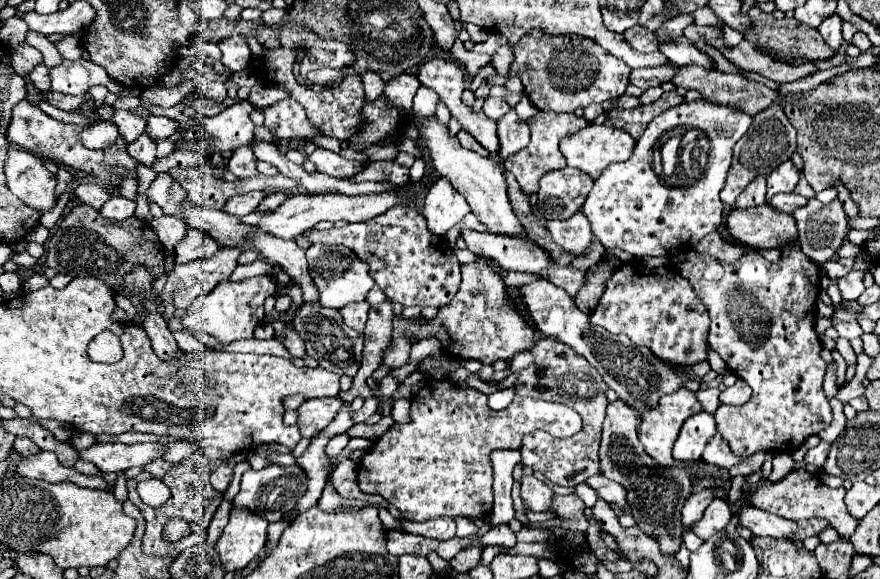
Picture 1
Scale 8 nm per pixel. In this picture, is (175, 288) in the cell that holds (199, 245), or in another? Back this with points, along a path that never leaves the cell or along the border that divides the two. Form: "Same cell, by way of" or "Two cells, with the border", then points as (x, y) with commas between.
Two cells, with the border (175, 265), (188, 264), (189, 262), (194, 262), (195, 260), (211, 259), (217, 253), (217, 250), (219, 250), (220, 245)

